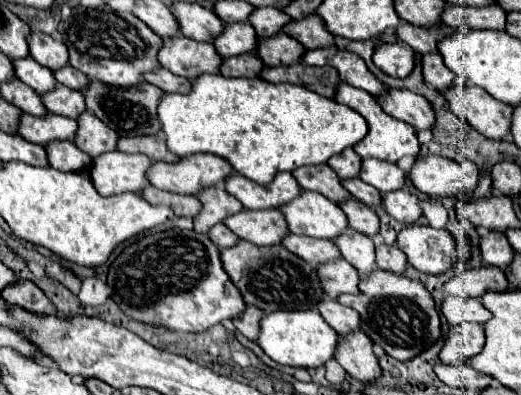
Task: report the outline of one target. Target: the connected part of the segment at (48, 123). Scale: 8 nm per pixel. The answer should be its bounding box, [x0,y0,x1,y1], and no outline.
[18,114,78,146]

